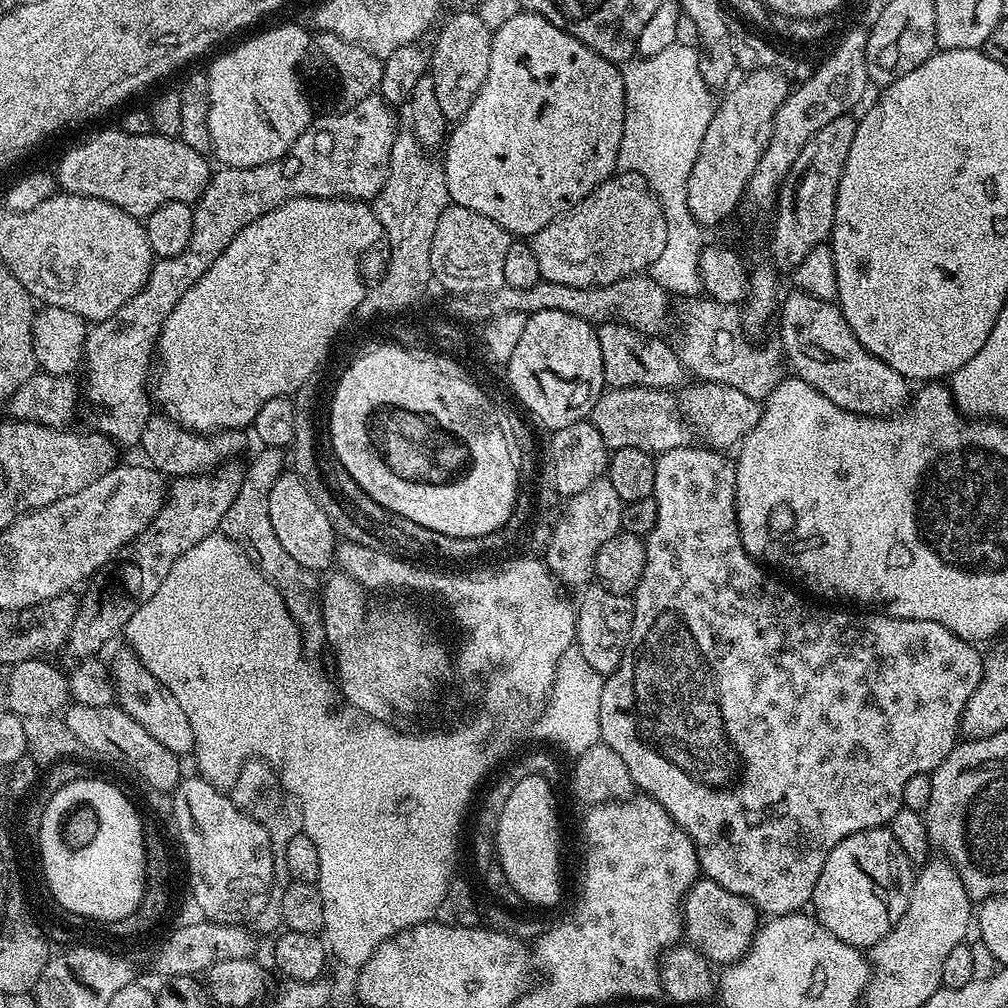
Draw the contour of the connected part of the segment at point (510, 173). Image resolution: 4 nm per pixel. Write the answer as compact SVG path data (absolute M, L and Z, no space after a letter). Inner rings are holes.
M521 11L505 22L501 28L495 29L492 34L490 46L490 70L486 70L486 82L482 82L482 90L474 98L470 110L462 119L455 121L450 135L443 149L444 160L442 167L444 177L448 183L449 201L458 206L466 206L478 214L486 214L498 226L502 226L513 237L531 238L537 232L542 231L550 221L558 218L563 212L568 212L578 202L582 202L589 196L603 180L617 171L616 159L622 142L622 130L624 129L624 74L612 61L602 58L594 50L590 50L578 38L558 30L546 18L542 18L537 12Z

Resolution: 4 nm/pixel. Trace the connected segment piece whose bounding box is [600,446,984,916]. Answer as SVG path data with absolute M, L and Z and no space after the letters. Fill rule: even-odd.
M681 446L661 452L655 457L656 473L654 474L654 490L652 495L656 497L658 506L658 522L654 530L644 540L644 553L646 562L642 570L642 578L638 582L632 600L632 629L628 635L628 645L624 648L624 653L620 659L620 665L616 667L609 676L603 677L601 686L601 706L600 706L600 740L626 762L626 770L630 770L630 778L633 785L641 793L647 794L652 799L659 802L666 811L674 818L674 822L691 838L692 843L696 845L696 861L700 863L700 872L707 879L718 882L730 894L738 894L746 897L751 904L756 905L761 913L768 912L772 916L787 916L789 912L801 911L811 901L812 891L818 882L818 874L822 874L822 866L830 854L830 850L838 842L842 842L850 834L858 834L862 830L871 828L883 828L891 825L896 811L905 803L904 787L911 782L915 776L931 774L932 771L940 765L950 754L950 750L955 748L958 743L958 727L960 714L964 709L970 694L976 689L982 674L984 673L984 661L982 652L979 652L975 643L963 640L954 635L946 626L938 622L926 622L925 620L903 620L897 616L881 614L876 610L856 610L860 612L847 612L844 608L823 608L820 604L811 604L808 600L803 600L792 588L787 588L780 580L775 580L771 576L771 571L765 570L757 561L752 559L752 555L742 546L740 537L740 528L736 524L736 465L730 459L727 460L723 451L699 446L700 448L687 448Z

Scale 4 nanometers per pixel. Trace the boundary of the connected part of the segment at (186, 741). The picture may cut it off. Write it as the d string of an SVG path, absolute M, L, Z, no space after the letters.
M125 650L116 660L114 696L122 711L134 718L139 726L149 731L174 755L184 758L187 752L189 755L193 751L194 734L190 730L190 718L186 718L186 710L178 706L178 698L174 698L174 694L170 694L170 690L166 690L150 670L146 670L146 666L131 650Z

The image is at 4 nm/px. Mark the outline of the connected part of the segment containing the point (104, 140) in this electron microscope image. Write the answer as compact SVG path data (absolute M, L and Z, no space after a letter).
M116 128L94 133L85 144L70 149L61 158L58 184L65 193L102 198L137 218L147 218L154 210L170 202L192 204L200 199L210 179L210 167L204 161L207 160L205 153L190 150L190 146L186 146L179 138L159 134L135 136Z

